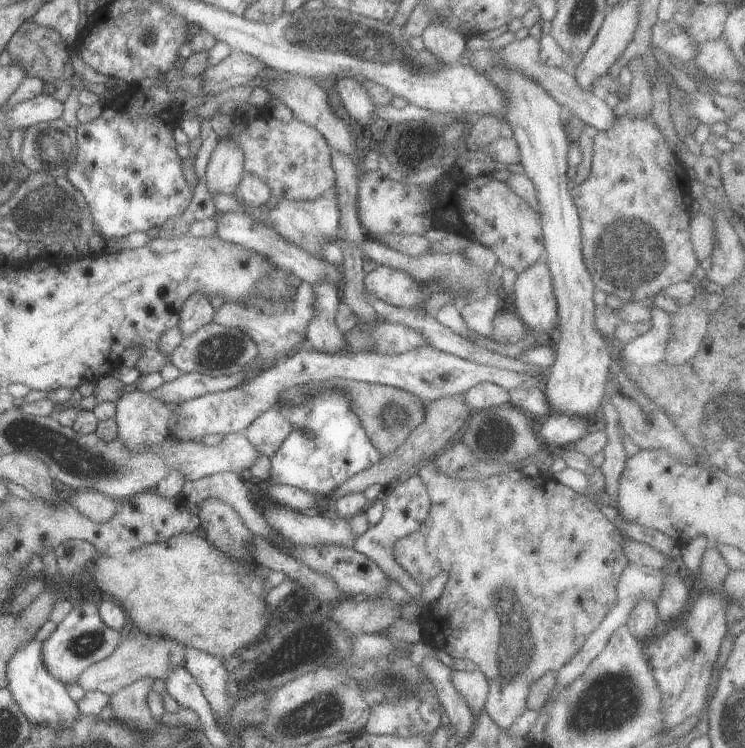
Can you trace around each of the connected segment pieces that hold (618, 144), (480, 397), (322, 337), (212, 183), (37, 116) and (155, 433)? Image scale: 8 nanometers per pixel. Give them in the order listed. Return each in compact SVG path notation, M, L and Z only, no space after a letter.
M645 115L645 118L629 118L629 116L616 116L613 124L605 130L605 132L597 131L592 145L592 160L589 166L587 178L581 183L570 186L571 200L573 206L577 210L577 216L580 224L580 244L582 246L582 260L585 264L585 270L589 272L593 282L594 290L613 294L619 300L627 300L627 302L644 303L647 298L656 296L663 288L667 286L687 281L692 271L698 266L698 260L694 256L690 235L688 232L688 223L690 222L691 213L689 182L690 179L686 175L686 170L680 160L675 156L669 142L663 138L663 134L659 132L655 122L651 116Z
M479 382L464 392L465 406L476 415L477 412L509 401L511 394L506 388L491 382Z
M319 282L311 286L315 294L313 318L307 324L307 351L317 351L324 355L343 355L345 338L335 326L334 314L339 302L339 290L331 282Z
M229 134L219 137L203 170L203 180L209 195L234 196L243 172L243 152L239 146L229 140Z
M48 92L11 106L11 112L2 121L6 129L27 128L39 122L52 121L61 116L62 102Z
M133 390L113 397L115 399L116 436L127 450L141 450L149 446L158 446L161 440L169 436L168 422L170 421L169 407L163 405L153 396L141 390Z

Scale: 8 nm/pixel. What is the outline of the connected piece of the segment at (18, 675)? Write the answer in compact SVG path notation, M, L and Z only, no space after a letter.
M34 636L31 640L27 640L27 644L21 644L13 652L13 656L7 662L6 687L29 721L34 725L45 724L53 730L59 730L59 728L71 724L75 720L75 716L79 714L79 710L69 697L67 687L63 682L59 682L45 670L41 658L41 646L42 640Z

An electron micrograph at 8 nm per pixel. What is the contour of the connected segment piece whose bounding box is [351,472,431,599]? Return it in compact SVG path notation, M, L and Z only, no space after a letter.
M414 472L405 475L402 479L395 481L393 490L384 497L382 517L379 519L379 522L375 526L368 527L363 534L360 534L356 540L353 540L351 546L355 552L361 553L368 559L373 560L379 566L379 570L387 574L390 580L394 580L410 597L415 599L420 597L421 586L417 585L407 572L404 572L395 564L392 548L395 540L411 534L411 532L421 526L421 522L427 518L429 506L431 506L431 501L429 500L427 489L419 476Z

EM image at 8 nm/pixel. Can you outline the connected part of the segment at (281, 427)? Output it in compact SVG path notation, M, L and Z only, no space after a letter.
M271 408L258 414L241 432L259 454L269 457L287 438L292 428L293 424L287 418L283 418L276 408Z

